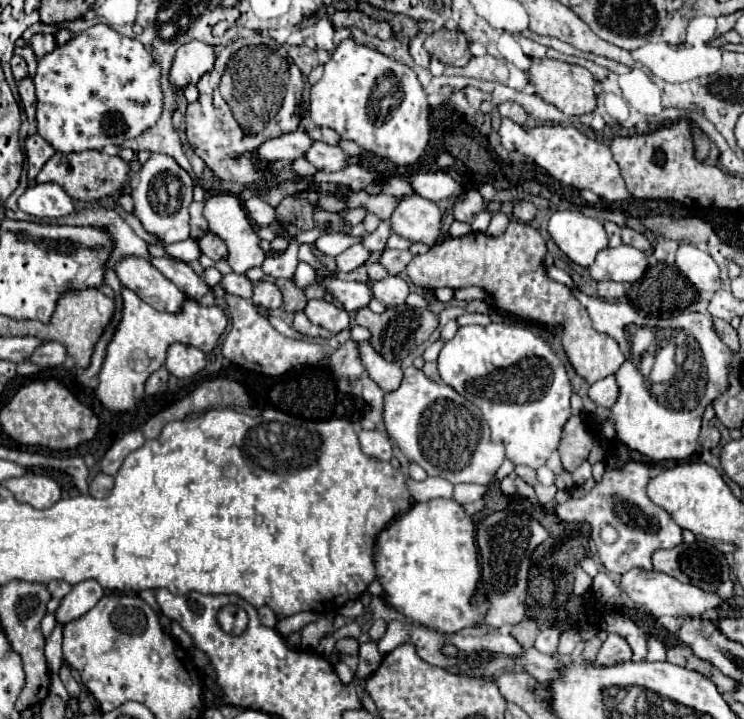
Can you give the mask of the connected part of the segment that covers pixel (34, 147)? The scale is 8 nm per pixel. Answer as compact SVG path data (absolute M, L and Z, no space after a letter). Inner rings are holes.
M31 135L25 141L25 153L27 153L27 163L29 163L29 179L33 181L41 167L53 157L55 149L45 145L45 141L39 135Z

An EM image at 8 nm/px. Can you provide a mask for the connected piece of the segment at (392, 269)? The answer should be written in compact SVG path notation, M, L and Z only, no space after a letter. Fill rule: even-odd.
M385 249L385 253L381 255L381 265L389 271L389 275L399 275L401 271L405 271L405 267L409 265L409 261L413 259L411 251L397 251L397 249Z

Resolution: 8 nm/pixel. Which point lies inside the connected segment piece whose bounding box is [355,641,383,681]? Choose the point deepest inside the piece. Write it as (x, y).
(370, 657)

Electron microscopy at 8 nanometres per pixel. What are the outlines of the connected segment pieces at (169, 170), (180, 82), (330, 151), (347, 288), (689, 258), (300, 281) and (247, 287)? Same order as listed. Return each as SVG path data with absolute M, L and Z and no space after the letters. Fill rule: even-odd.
M151 155L141 169L141 181L133 191L135 217L143 223L147 233L157 233L165 243L189 239L189 205L193 201L193 179L171 157Z
M193 39L177 49L169 79L177 89L183 89L189 83L197 83L201 75L209 73L213 69L213 61L215 61L213 47Z
M315 141L315 145L305 155L305 159L311 161L317 169L321 169L325 173L341 171L343 167L349 165L349 155L341 147L325 145L325 143L319 143L319 141Z
M325 277L323 287L325 287L325 291L331 291L343 303L343 307L347 311L359 311L359 309L367 307L371 301L371 291L363 283L349 283L349 281Z
M687 243L679 245L675 265L695 285L697 291L721 289L721 269L707 251L701 251Z
M299 263L297 265L297 271L295 271L295 277L293 277L293 281L295 281L295 285L297 287L307 287L309 283L313 283L317 277L315 277L315 271L313 271L313 267L309 265L309 263Z
M233 272L223 276L219 285L226 292L237 295L237 297L243 297L243 299L251 299L253 297L253 289L255 289L255 283L247 275Z

